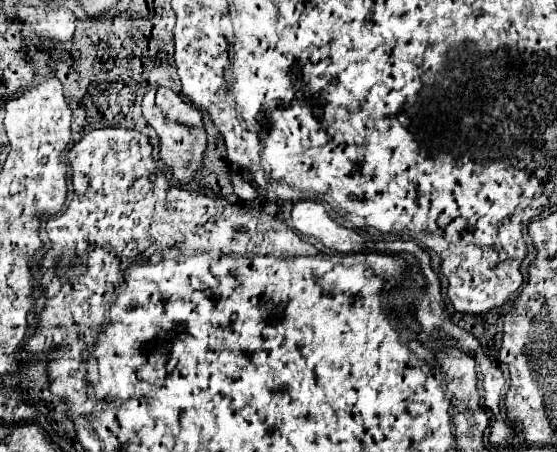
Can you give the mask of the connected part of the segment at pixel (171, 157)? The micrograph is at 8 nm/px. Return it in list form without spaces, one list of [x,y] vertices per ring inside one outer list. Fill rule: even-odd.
[[[155,89],[143,99],[143,115],[159,135],[159,155],[173,171],[173,177],[181,183],[193,179],[191,167],[185,167],[187,159],[197,157],[205,149],[205,129],[187,129],[177,121],[165,121],[165,113],[155,105]]]

